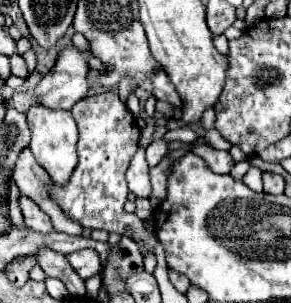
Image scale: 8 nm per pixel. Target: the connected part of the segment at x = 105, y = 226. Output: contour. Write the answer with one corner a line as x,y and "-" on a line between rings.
102,92
76,102
72,108
72,116
76,118
80,134
78,138
80,160
72,172
68,186
60,188
52,184
52,200
58,200
60,208
64,208
64,212
72,220
78,220
84,228
118,232
124,236
128,236
128,230
132,230
134,234
132,240
140,240
148,248
154,248
158,244
156,234
148,232
136,214
124,212
124,202
128,200
126,170
138,150
138,138
140,138
140,128
132,112
126,108
126,104
120,100
116,92

